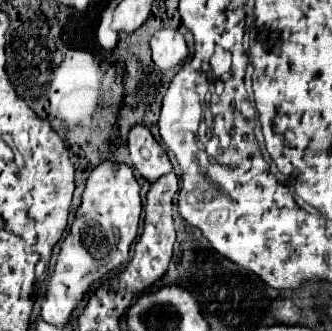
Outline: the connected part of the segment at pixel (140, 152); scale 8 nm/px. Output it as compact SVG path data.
M134 126L128 134L128 148L134 168L150 184L162 178L164 174L172 172L172 164L166 150L154 140L148 128Z

